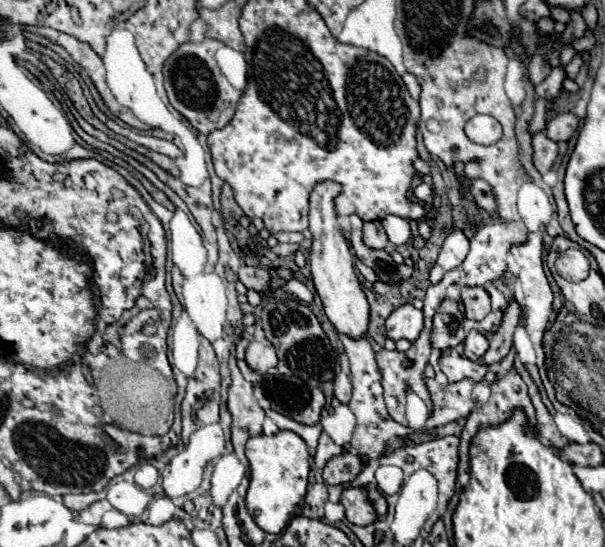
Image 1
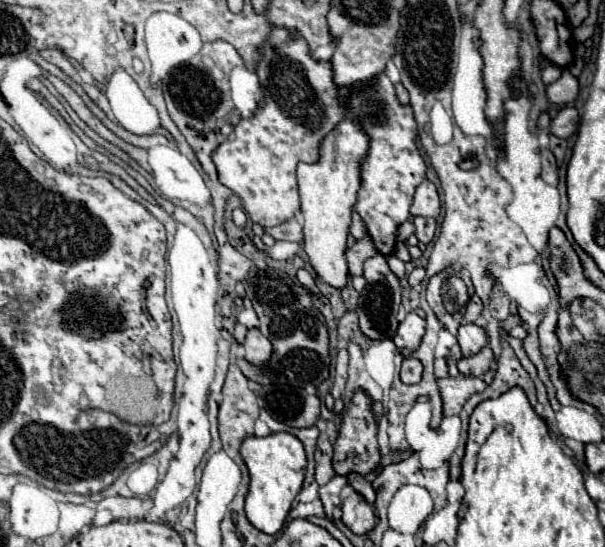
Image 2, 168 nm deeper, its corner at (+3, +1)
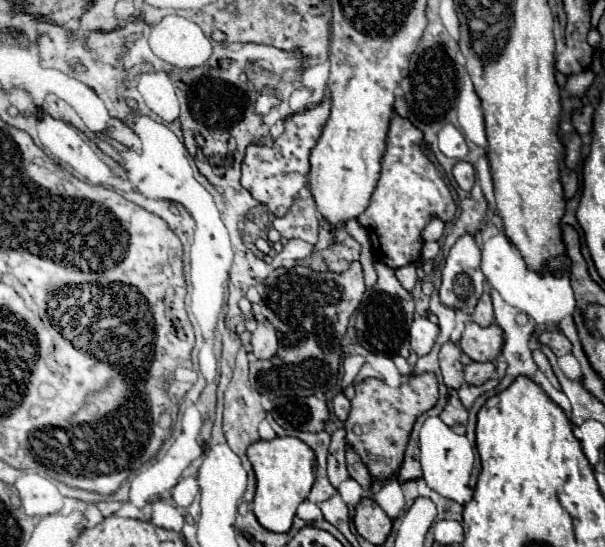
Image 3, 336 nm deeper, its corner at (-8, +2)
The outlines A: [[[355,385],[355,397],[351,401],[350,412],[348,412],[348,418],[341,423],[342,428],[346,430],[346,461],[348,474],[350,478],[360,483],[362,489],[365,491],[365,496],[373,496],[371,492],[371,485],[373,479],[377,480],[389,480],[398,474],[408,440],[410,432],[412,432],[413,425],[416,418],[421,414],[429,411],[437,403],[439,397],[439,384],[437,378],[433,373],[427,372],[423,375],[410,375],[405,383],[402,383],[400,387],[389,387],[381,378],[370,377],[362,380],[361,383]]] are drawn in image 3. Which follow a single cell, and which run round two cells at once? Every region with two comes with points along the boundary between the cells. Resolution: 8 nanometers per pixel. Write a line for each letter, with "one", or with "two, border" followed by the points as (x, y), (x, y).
A: two, border (347, 446), (356, 453), (373, 478)

